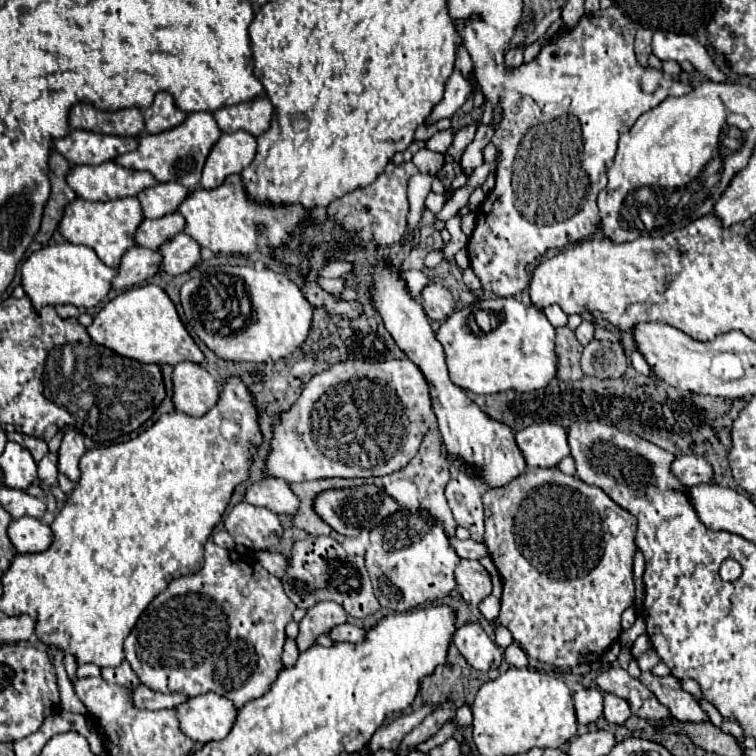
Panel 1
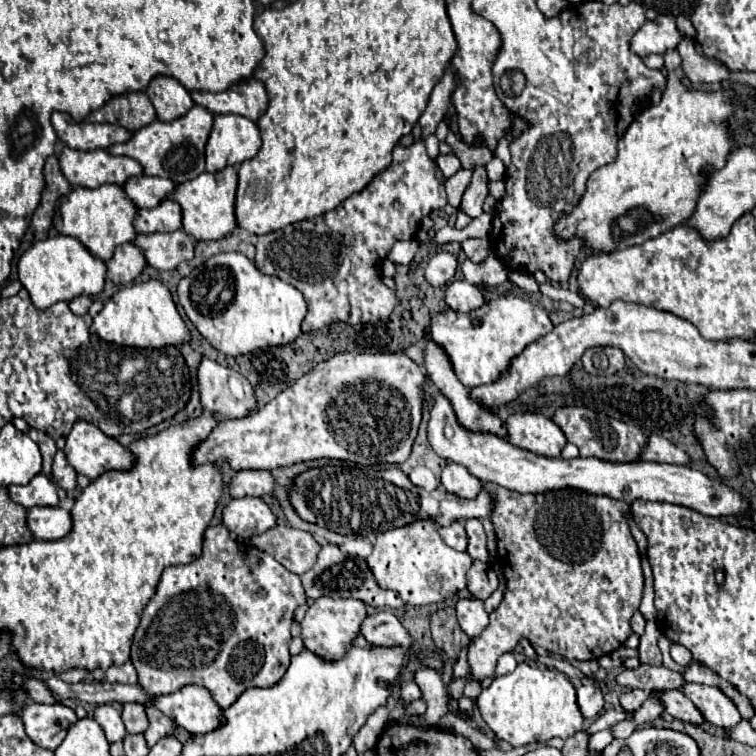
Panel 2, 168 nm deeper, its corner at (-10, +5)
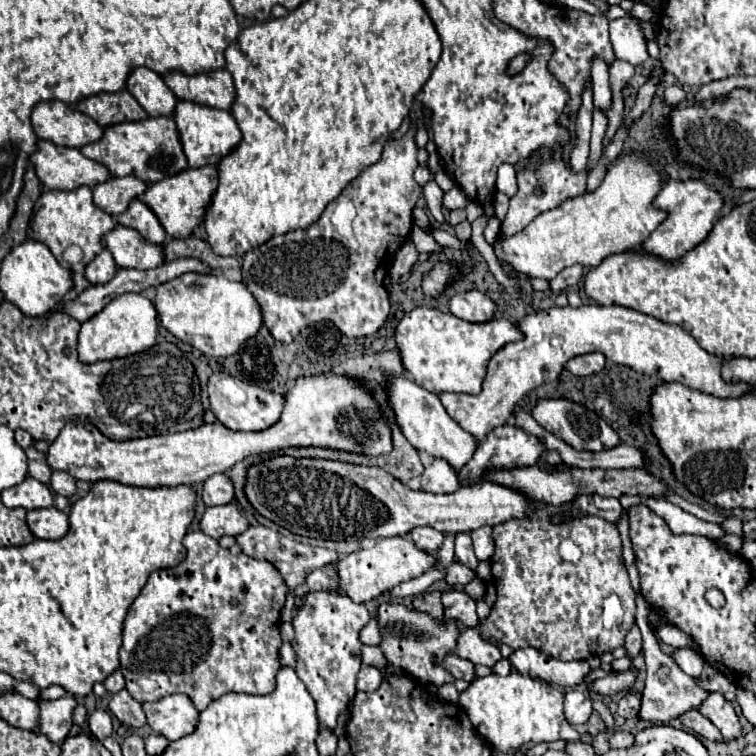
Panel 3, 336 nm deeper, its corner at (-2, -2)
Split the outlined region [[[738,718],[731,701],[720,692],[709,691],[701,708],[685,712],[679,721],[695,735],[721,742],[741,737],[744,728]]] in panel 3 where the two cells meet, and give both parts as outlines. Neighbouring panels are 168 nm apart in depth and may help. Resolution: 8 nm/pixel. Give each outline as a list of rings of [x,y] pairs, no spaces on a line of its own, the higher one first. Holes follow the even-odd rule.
[[[709,691],[705,703],[697,709],[702,716],[708,718],[721,730],[723,741],[734,741],[743,734],[744,728],[740,724],[738,714],[734,711],[731,701],[727,701],[720,692]]]
[[[698,709],[690,710],[682,714],[679,717],[679,721],[682,722],[683,726],[686,726],[686,729],[695,733],[699,737],[707,738],[708,740],[713,740],[716,742],[723,741],[723,734],[721,730],[708,718],[705,718],[698,712]]]

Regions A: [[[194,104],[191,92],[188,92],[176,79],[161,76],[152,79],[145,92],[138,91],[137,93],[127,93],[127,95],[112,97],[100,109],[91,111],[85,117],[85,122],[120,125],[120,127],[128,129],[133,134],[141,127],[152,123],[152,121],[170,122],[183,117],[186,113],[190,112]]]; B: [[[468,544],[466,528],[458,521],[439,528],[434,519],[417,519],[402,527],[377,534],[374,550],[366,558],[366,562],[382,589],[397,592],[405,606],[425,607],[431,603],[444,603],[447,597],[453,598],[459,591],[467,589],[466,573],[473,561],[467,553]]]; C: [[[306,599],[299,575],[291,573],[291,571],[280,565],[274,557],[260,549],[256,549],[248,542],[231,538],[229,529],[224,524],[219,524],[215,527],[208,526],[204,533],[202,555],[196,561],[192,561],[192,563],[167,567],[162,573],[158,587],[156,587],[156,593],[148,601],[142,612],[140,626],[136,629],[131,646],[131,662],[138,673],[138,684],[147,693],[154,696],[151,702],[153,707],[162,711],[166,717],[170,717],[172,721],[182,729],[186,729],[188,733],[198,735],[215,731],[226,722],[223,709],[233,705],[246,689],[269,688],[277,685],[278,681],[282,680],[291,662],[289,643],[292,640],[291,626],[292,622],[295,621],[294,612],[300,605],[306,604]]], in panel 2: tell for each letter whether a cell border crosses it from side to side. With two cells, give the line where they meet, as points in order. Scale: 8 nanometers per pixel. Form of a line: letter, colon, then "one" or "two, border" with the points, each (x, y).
A: two, border (145, 92), (152, 106), (157, 119)
B: two, border (439, 528), (438, 532), (444, 541), (453, 548), (466, 552)
C: two, border (154, 696), (175, 692), (187, 684), (198, 684), (209, 691), (213, 700), (222, 709)

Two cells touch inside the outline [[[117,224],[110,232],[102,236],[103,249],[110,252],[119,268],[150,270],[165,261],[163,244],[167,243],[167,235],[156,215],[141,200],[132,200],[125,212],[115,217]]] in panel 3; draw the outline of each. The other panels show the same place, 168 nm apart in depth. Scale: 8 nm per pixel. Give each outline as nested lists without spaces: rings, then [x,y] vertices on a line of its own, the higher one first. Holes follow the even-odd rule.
[[[132,200],[125,212],[115,217],[117,223],[127,228],[135,228],[143,240],[163,246],[167,243],[167,235],[156,215],[141,200]]]
[[[117,223],[102,236],[103,249],[110,252],[119,268],[150,270],[165,261],[163,247],[143,240],[135,228]]]

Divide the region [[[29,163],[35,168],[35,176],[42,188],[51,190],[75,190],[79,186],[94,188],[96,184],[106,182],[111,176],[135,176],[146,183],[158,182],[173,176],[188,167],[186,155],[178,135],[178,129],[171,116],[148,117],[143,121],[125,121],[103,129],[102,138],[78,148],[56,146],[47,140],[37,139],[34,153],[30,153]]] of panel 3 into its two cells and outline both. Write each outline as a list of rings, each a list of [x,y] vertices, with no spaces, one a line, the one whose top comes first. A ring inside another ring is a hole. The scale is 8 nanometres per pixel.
[[[171,116],[125,121],[103,129],[102,138],[80,147],[80,153],[106,166],[111,176],[135,176],[146,183],[158,182],[188,167],[186,155]]]
[[[37,139],[34,153],[30,153],[29,163],[35,168],[35,176],[42,188],[51,190],[75,190],[79,186],[94,188],[96,184],[106,182],[111,178],[110,171],[106,166],[86,158],[78,148],[56,146],[47,140]]]

